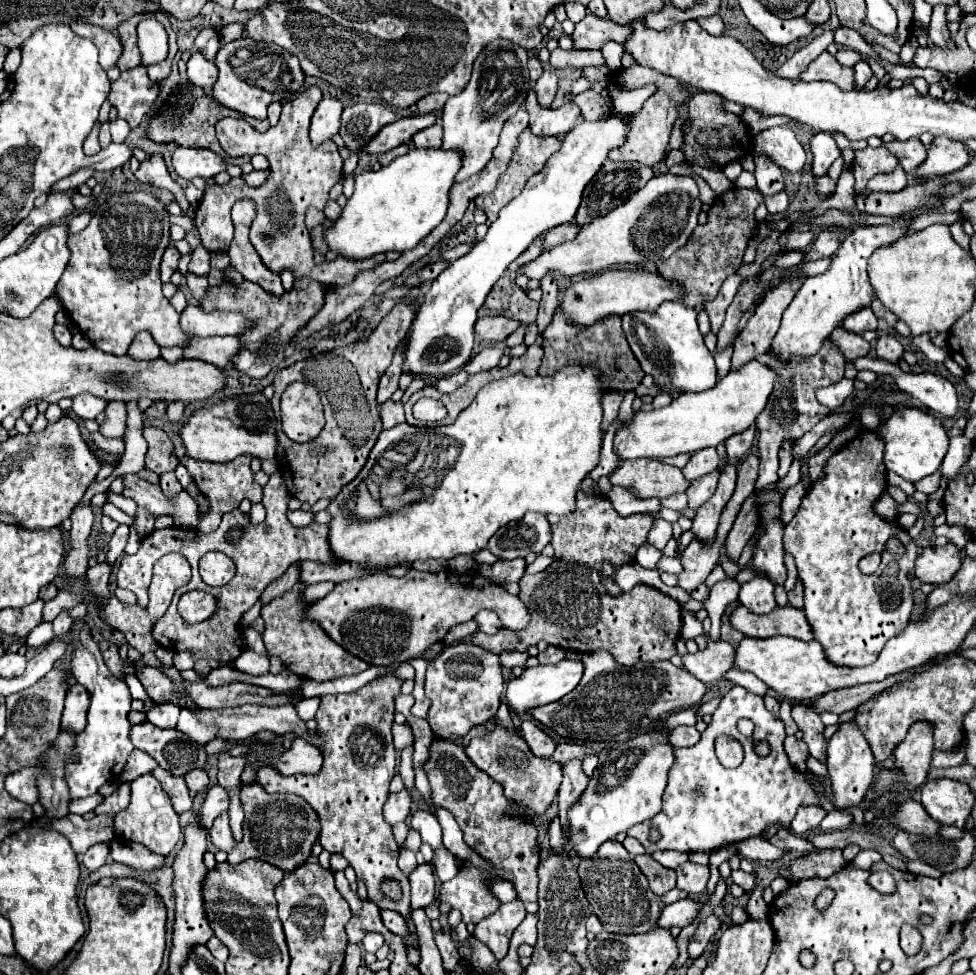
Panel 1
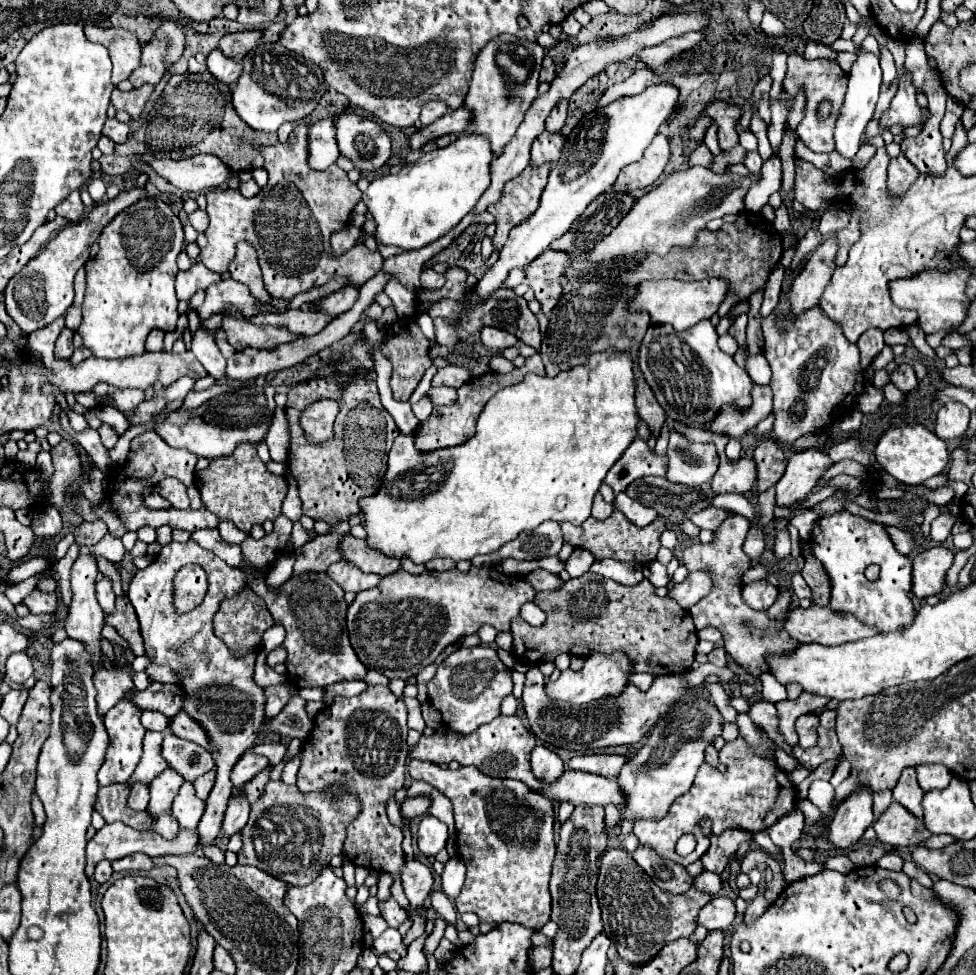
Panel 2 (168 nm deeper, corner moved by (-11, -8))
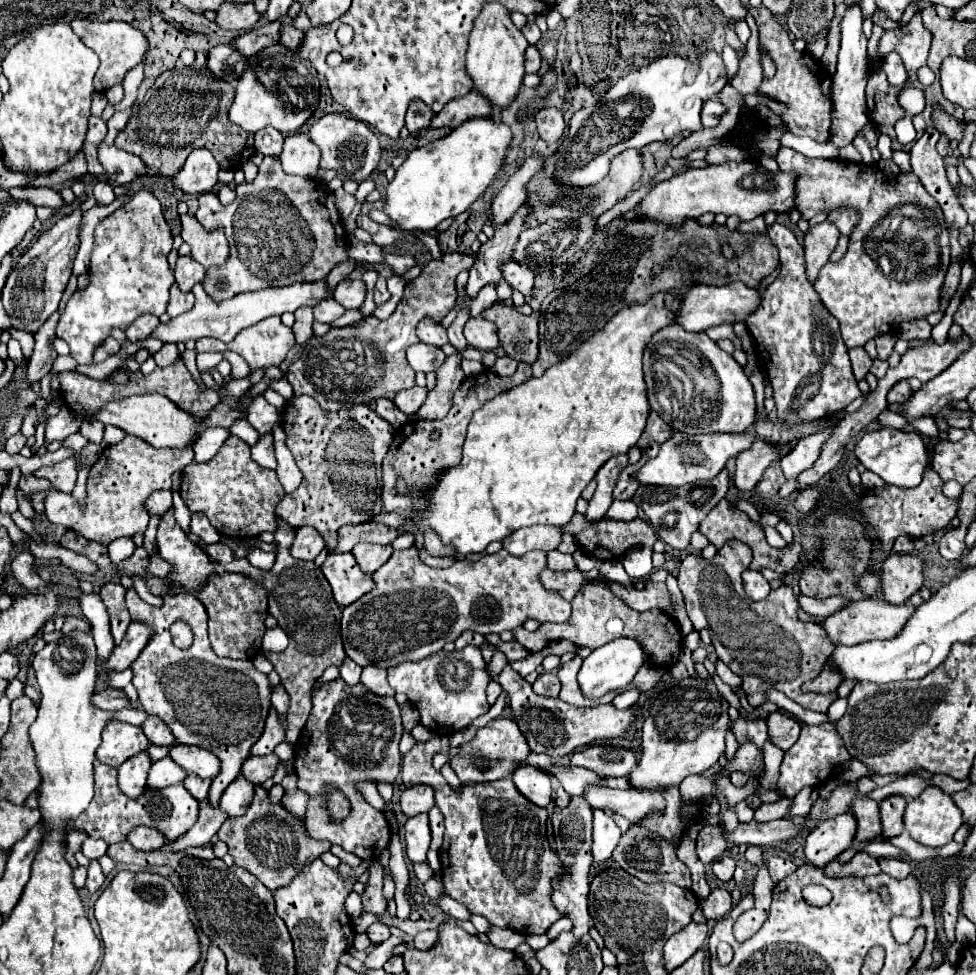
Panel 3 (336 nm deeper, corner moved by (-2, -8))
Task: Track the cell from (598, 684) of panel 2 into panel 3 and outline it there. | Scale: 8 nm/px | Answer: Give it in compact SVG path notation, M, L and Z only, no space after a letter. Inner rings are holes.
M617 638L617 640L611 640L609 644L597 648L591 652L589 658L583 660L583 666L579 670L579 686L581 686L581 692L587 696L587 698L601 698L603 694L611 692L611 690L619 690L623 686L627 686L633 676L637 674L637 670L643 666L645 658L643 658L643 648L637 640L633 638Z

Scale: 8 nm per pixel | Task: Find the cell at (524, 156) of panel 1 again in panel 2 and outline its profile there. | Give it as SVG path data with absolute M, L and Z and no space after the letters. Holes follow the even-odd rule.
M550 162L540 166L528 166L520 176L510 180L504 188L504 196L500 202L488 206L488 212L496 218L496 234L492 238L494 248L502 248L506 244L510 228L526 220L540 202L540 192L550 174Z

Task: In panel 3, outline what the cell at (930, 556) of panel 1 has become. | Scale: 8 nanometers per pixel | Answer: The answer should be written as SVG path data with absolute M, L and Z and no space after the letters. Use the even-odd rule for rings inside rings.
M893 554L879 570L881 592L889 604L903 604L909 596L919 592L923 586L923 566L925 562L917 556Z

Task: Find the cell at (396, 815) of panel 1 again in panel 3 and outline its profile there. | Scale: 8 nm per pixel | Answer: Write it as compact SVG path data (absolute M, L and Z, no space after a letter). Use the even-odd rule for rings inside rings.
M411 786L401 794L401 810L407 818L417 814L427 814L431 808L433 808L431 786Z

